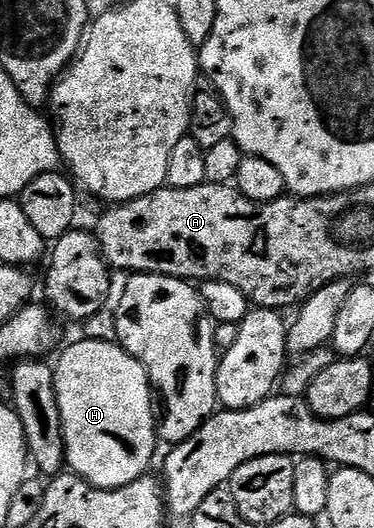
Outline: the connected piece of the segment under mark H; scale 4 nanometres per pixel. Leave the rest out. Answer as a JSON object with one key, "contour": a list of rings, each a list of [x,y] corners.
{"contour":[[[79,340],[75,345],[68,346],[58,365],[53,366],[55,395],[66,444],[65,464],[69,472],[78,474],[89,485],[98,489],[119,489],[147,476],[149,469],[146,468],[154,461],[154,448],[160,445],[156,432],[156,397],[146,368],[127,349],[113,340]]]}

